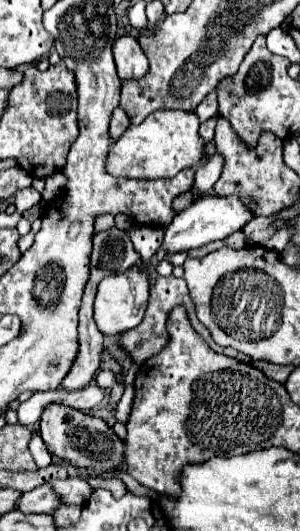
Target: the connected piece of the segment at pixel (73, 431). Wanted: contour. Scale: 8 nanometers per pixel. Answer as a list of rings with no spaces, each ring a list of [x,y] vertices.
[[[51,404],[51,408],[45,408],[43,412],[39,428],[49,454],[71,462],[75,468],[91,476],[115,478],[125,462],[125,440],[121,440],[103,418],[89,416],[61,404]]]

